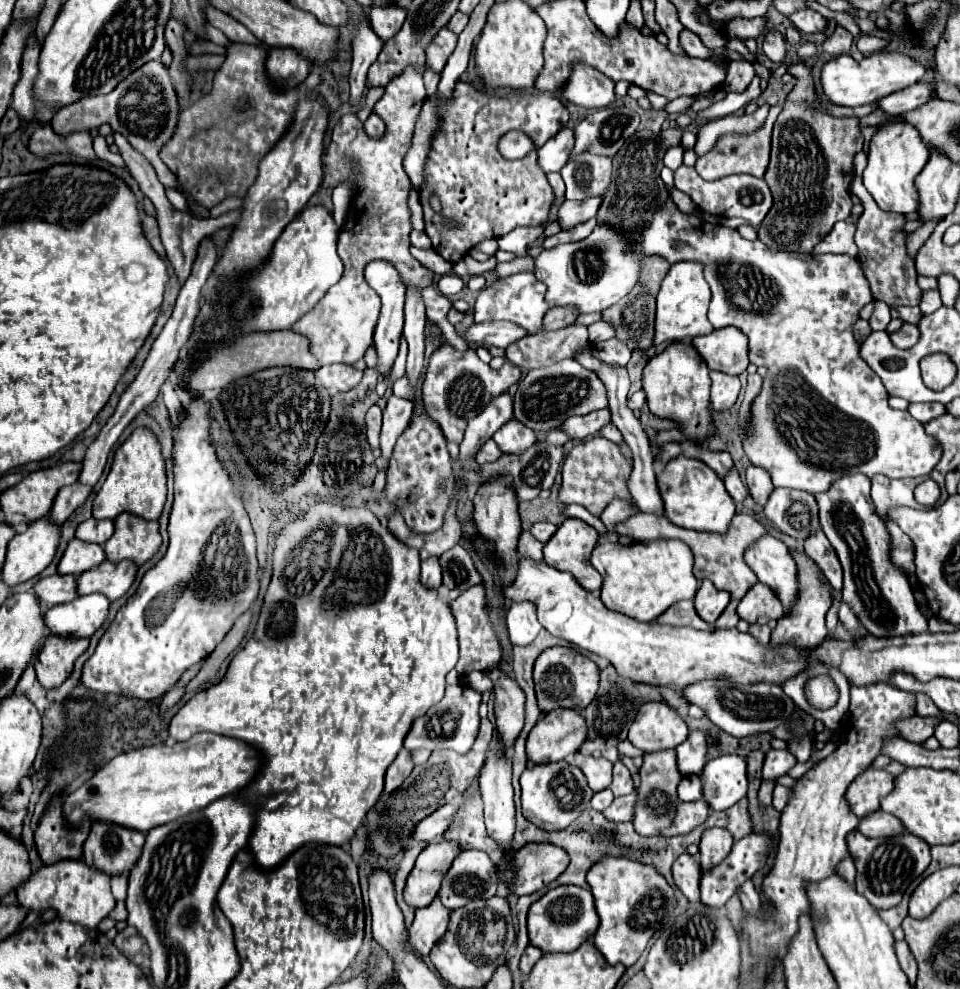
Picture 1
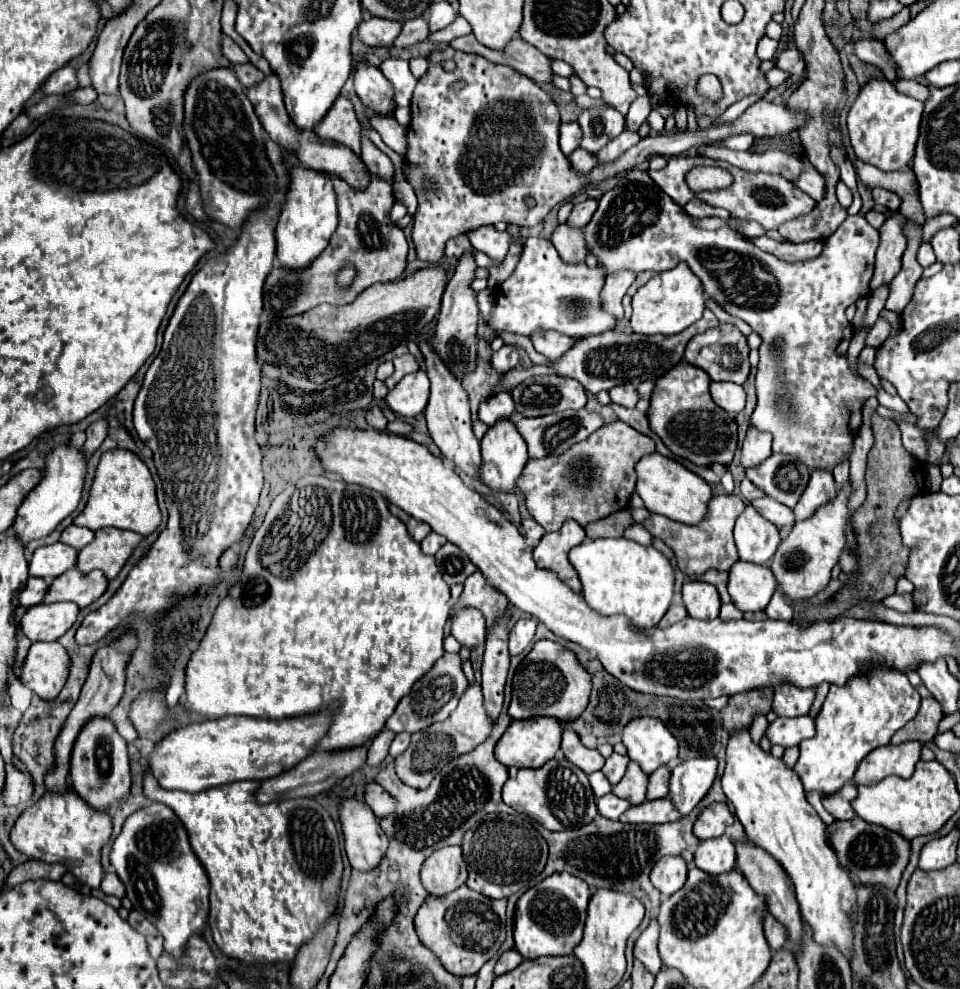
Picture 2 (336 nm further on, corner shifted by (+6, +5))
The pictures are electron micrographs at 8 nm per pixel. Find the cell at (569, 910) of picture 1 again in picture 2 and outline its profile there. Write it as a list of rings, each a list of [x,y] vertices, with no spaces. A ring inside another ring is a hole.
[[[557,873],[529,891],[525,891],[515,909],[515,949],[523,955],[523,959],[537,959],[545,955],[567,955],[581,941],[583,925],[587,919],[587,903],[589,903],[589,885],[569,873]]]

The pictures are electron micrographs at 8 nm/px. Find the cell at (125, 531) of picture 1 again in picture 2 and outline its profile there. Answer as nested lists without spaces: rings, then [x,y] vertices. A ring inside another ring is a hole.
[[[99,529],[95,531],[93,543],[85,545],[79,551],[77,569],[83,573],[101,569],[107,579],[113,579],[141,541],[143,537],[133,531]]]

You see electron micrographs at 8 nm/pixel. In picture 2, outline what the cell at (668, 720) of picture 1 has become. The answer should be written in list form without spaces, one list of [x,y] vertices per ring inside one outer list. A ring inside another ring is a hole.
[[[659,717],[631,719],[623,729],[623,745],[645,773],[677,761],[677,739]]]

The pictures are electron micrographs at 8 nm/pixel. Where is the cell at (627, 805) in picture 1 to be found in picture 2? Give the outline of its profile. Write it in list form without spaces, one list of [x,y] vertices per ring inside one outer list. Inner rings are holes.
[[[609,793],[609,795],[597,799],[597,809],[607,819],[619,819],[629,807],[631,807],[631,803],[621,799],[621,797],[617,797],[615,793]]]

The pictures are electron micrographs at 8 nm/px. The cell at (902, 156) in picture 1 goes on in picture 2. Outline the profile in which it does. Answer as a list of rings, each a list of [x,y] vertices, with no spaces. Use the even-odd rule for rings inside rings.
[[[871,79],[861,89],[847,115],[849,139],[855,155],[873,167],[879,167],[881,171],[903,171],[913,159],[921,113],[921,101],[897,93],[895,85],[887,79]]]

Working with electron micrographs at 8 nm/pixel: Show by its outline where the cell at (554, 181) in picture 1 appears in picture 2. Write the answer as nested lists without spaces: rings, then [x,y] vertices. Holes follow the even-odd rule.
[[[577,149],[575,153],[571,153],[567,159],[573,165],[573,169],[577,173],[581,173],[581,175],[587,175],[595,167],[595,157],[587,155],[587,151],[581,151],[581,149]]]

